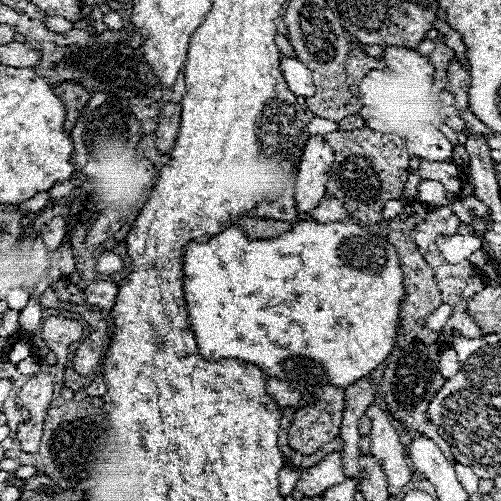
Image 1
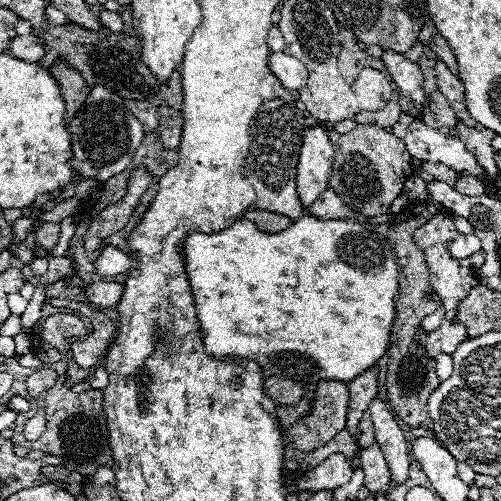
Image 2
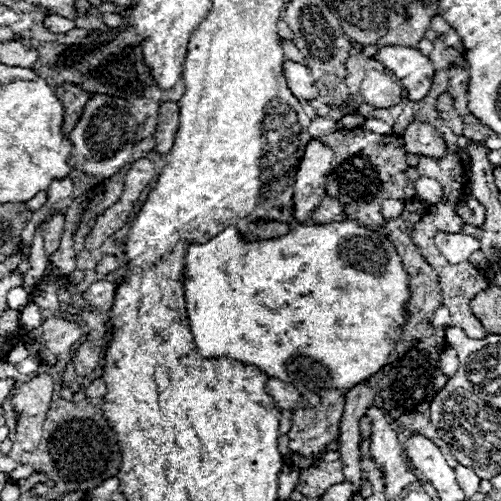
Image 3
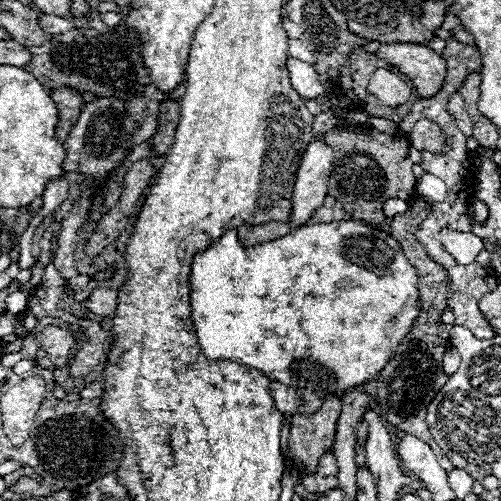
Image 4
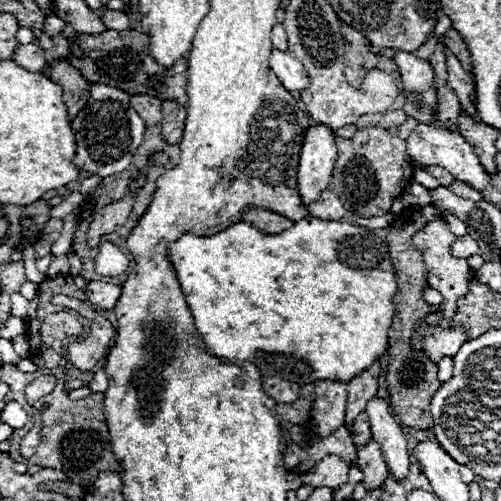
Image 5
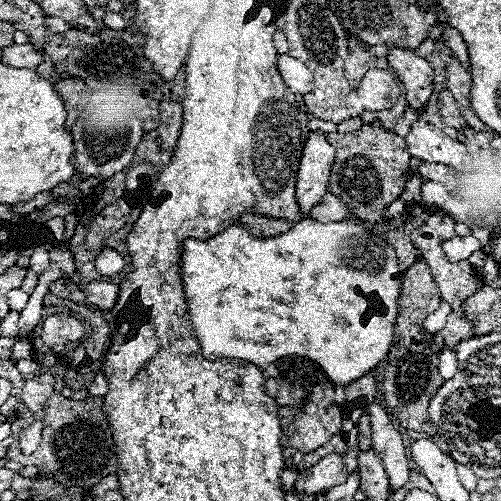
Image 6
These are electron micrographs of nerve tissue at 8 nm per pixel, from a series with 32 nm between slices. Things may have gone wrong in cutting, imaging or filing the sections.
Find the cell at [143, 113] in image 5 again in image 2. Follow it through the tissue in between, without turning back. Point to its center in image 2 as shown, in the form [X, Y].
[146, 112]

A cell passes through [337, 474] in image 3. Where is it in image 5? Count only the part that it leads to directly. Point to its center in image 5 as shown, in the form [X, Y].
[331, 472]

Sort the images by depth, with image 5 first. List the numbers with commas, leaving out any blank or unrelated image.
5, 2, 6, 1, 3, 4

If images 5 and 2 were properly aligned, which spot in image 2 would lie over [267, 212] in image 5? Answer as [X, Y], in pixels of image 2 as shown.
[269, 210]

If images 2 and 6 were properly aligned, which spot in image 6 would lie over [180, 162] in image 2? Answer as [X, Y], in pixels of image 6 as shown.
[178, 160]

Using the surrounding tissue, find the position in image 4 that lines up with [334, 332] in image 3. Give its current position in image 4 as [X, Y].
[333, 331]

